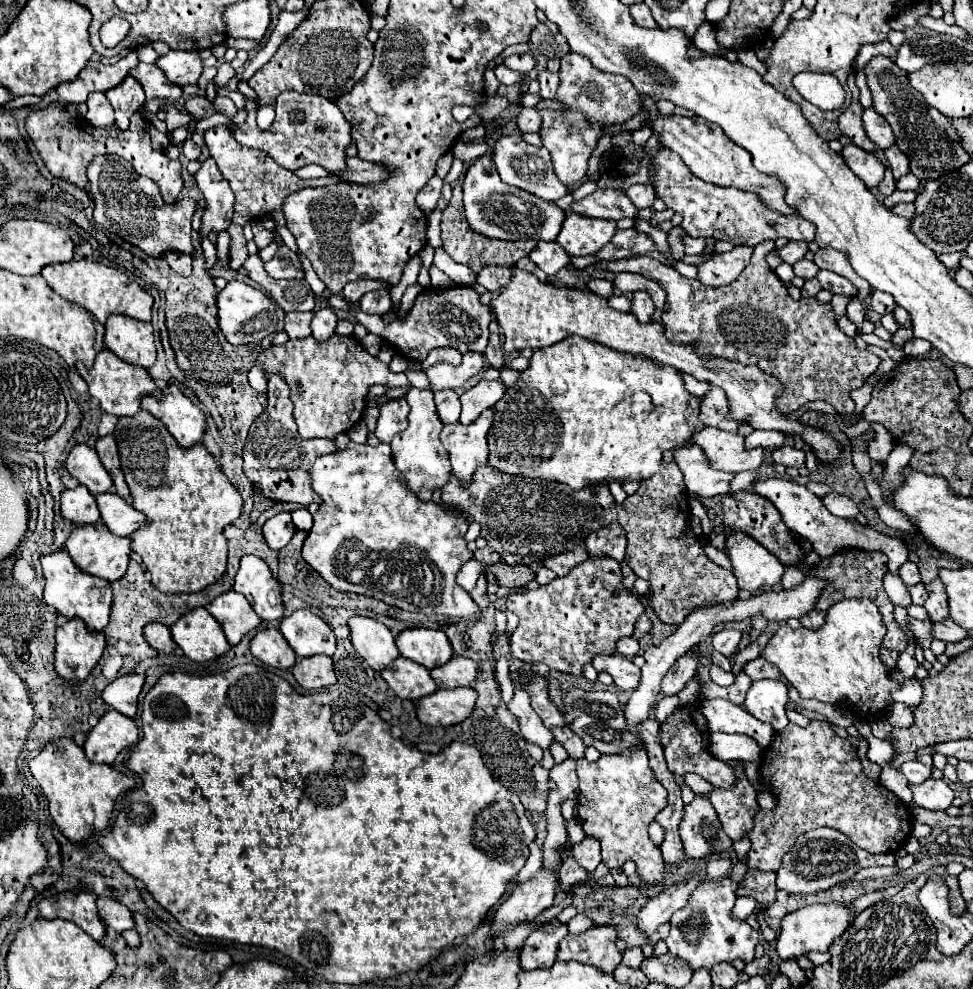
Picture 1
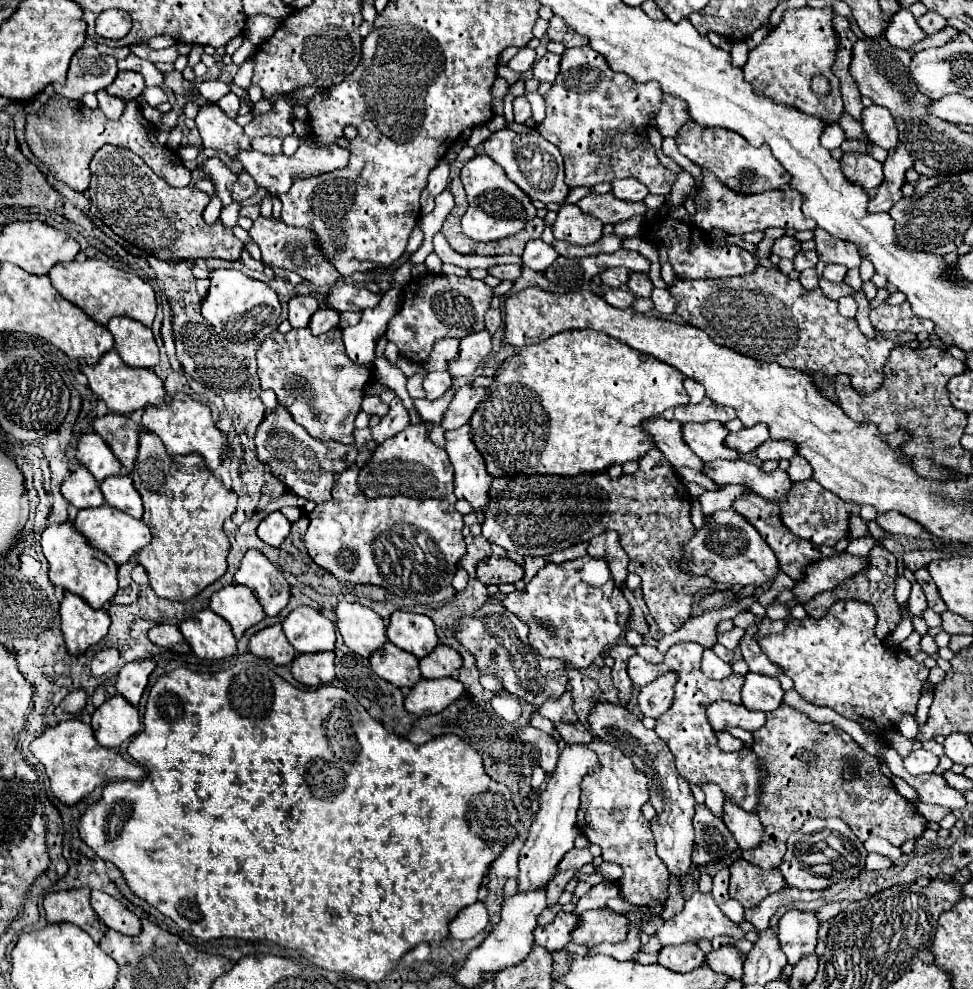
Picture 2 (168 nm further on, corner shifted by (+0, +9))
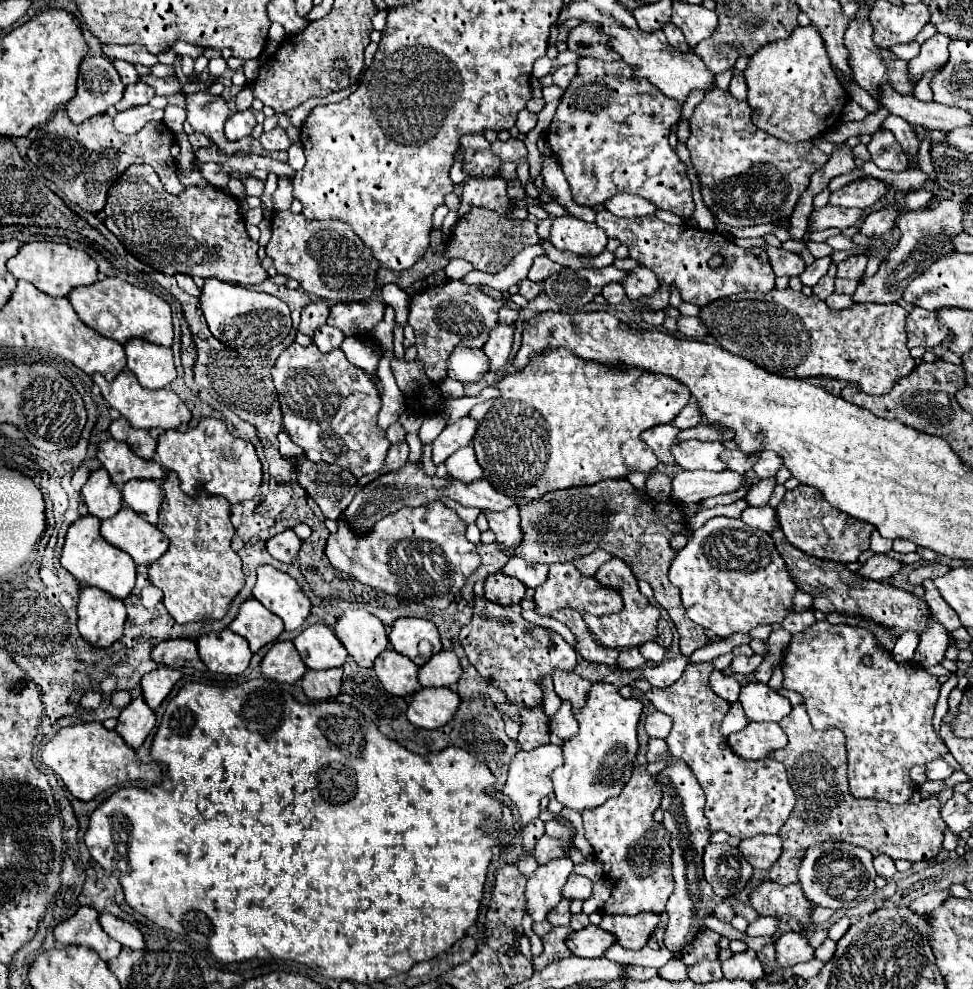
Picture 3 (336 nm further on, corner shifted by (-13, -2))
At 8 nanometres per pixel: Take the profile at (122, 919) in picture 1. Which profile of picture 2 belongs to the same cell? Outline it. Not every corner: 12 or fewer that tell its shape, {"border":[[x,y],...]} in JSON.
{"border":[[92,890],[96,916],[124,936],[140,934],[140,920],[116,898]]}

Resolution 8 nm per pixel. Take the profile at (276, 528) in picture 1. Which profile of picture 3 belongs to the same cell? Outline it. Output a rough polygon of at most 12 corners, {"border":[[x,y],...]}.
{"border":[[293,529],[267,541],[271,557],[291,563],[301,547]]}

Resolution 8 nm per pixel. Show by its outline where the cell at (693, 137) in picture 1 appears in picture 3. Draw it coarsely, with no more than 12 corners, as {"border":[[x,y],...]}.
{"border":[[705,93],[687,149],[733,227],[791,215],[829,159]]}

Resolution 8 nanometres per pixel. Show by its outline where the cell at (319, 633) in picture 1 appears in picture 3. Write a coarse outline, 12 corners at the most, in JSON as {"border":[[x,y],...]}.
{"border":[[323,623],[295,637],[309,669],[341,667],[347,649]]}

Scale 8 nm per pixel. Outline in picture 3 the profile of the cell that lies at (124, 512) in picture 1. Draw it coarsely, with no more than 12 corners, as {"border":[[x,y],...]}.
{"border":[[151,479],[127,481],[123,503],[157,525],[161,491]]}

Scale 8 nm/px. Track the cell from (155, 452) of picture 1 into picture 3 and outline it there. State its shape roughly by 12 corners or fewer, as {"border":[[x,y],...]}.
{"border":[[161,481],[171,539],[149,581],[177,623],[221,619],[243,587],[231,503]]}

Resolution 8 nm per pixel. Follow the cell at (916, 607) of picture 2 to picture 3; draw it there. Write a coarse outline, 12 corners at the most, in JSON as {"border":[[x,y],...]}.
{"border":[[927,615],[915,661],[937,665],[949,647],[949,633]]}

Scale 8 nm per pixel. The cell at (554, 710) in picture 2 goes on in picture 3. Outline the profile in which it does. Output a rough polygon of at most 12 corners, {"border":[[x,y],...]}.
{"border":[[577,673],[553,677],[555,693],[575,711],[585,707],[591,683]]}

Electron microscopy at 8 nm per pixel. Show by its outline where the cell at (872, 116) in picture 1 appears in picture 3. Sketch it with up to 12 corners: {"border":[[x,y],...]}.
{"border":[[879,127],[867,149],[877,167],[907,169],[907,155],[889,129]]}

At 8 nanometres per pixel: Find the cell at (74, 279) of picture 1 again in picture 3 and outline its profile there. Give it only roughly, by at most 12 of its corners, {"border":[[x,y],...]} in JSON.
{"border":[[119,277],[75,287],[85,325],[171,347],[169,303]]}

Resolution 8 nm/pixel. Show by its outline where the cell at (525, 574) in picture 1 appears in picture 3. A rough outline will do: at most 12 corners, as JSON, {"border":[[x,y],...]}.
{"border":[[505,573],[485,579],[493,603],[519,603],[527,587]]}

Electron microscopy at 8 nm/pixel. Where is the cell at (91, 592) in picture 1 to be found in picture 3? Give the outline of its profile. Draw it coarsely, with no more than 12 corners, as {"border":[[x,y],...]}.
{"border":[[97,517],[67,531],[61,565],[87,587],[127,599],[135,563],[99,537]]}

